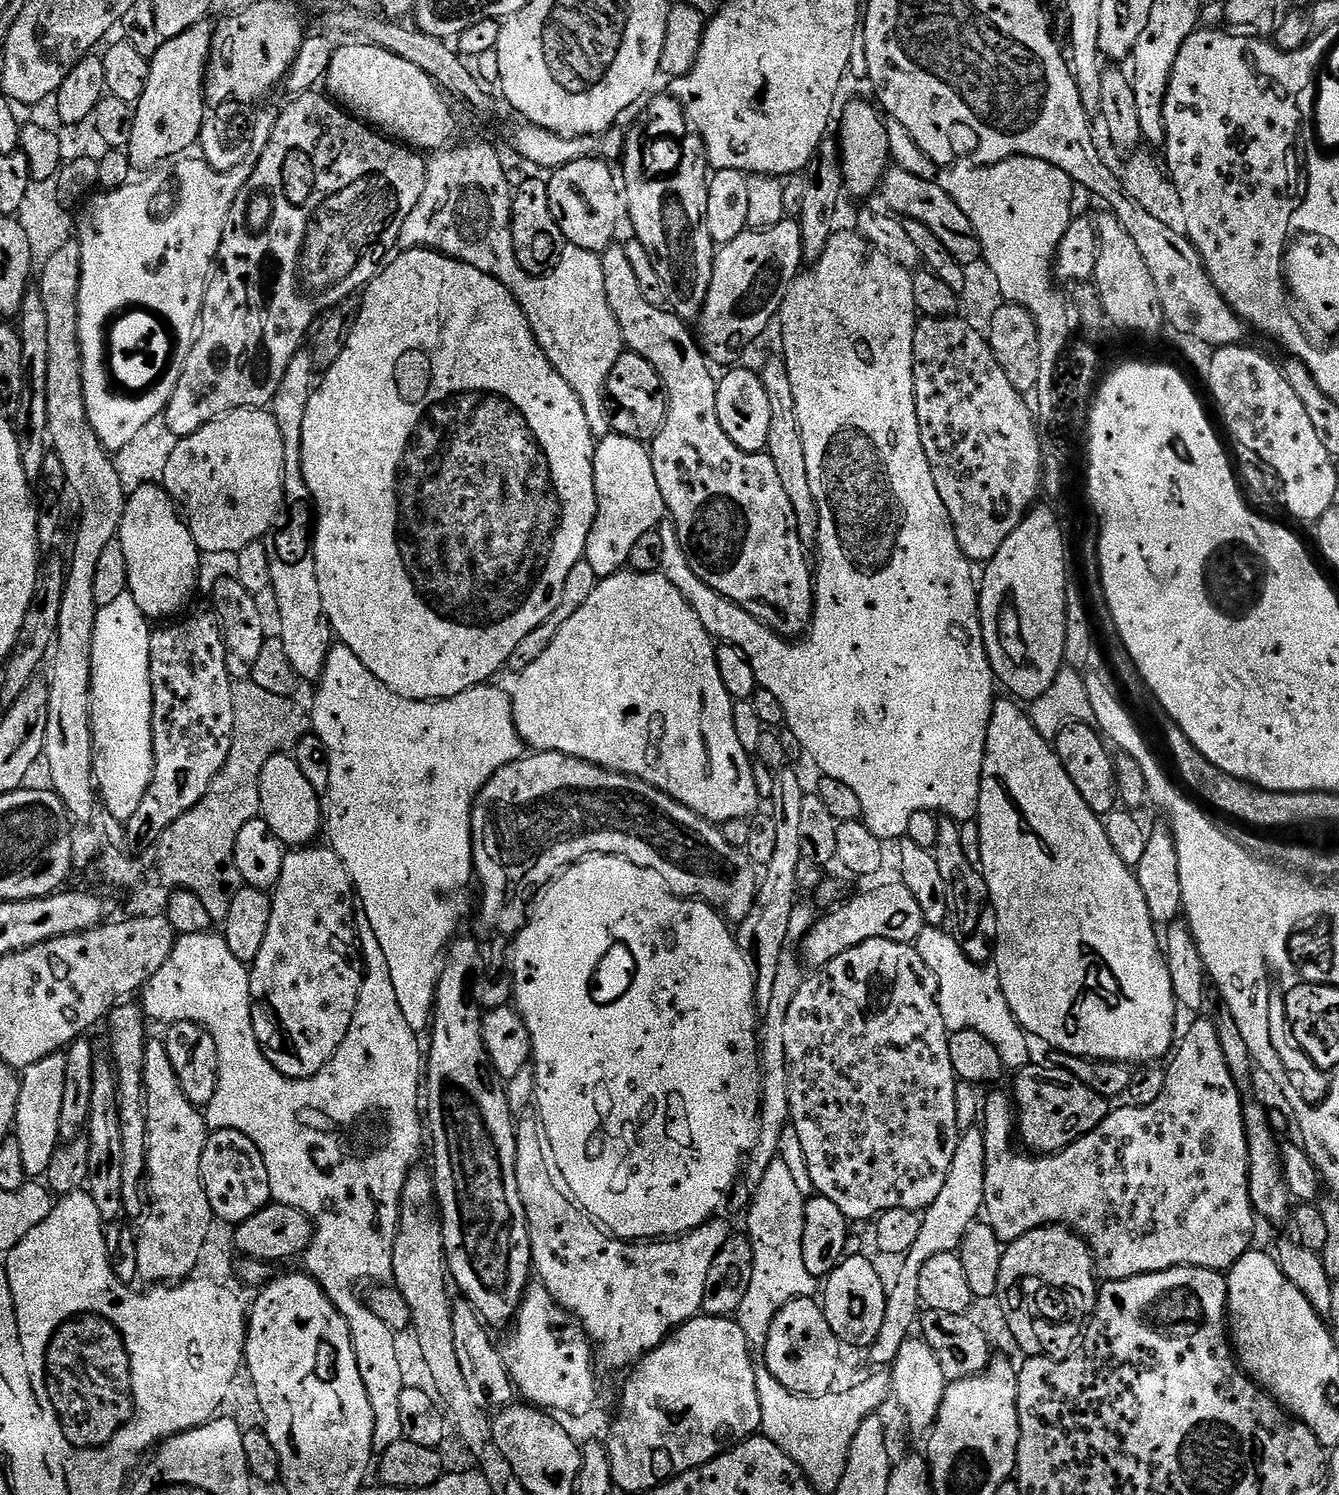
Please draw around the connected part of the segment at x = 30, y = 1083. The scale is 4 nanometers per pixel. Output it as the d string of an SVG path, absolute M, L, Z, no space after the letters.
M63 1051L47 1056L42 1062L23 1069L16 1107L14 1138L22 1146L22 1166L30 1178L40 1178L47 1173L61 1147L60 1119L62 1118L62 1098L66 1095L68 1057Z

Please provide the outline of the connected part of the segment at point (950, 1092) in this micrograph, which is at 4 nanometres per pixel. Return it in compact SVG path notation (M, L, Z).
M874 938L870 942L862 942L858 946L846 950L842 954L838 954L838 958L834 958L829 964L825 964L823 968L813 971L811 975L805 979L804 985L798 990L798 994L794 994L794 1000L790 1003L790 1010L783 1013L783 1016L785 1018L785 1056L786 1062L788 1063L789 1076L788 1100L789 1112L791 1114L790 1124L798 1134L798 1142L802 1142L802 1154L806 1154L806 1166L810 1170L813 1189L815 1189L819 1195L826 1197L830 1202L834 1202L834 1206L838 1206L838 1210L842 1210L842 1214L848 1217L849 1221L852 1222L868 1219L871 1221L873 1218L879 1217L881 1212L889 1212L895 1208L923 1213L936 1201L938 1194L942 1194L942 1186L946 1186L946 1178L954 1166L954 1156L960 1145L960 1137L962 1135L962 1127L960 1128L960 1108L956 1105L956 1084L958 1085L958 1077L954 1070L954 1066L950 1062L950 1046L948 1045L950 1033L946 1026L946 1022L942 1018L942 1010L940 1009L940 987L938 986L938 978L930 970L930 966L926 966L923 951L912 944L894 942L886 938Z

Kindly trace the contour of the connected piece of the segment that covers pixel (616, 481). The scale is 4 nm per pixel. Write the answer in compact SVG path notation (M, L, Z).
M609 434L596 445L594 480L596 517L584 547L584 559L590 562L598 578L613 576L631 561L635 544L647 532L661 527L666 516L662 490L654 474L649 445L629 436Z

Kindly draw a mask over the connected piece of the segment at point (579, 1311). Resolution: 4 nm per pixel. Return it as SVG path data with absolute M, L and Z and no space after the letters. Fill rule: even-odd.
M529 1110L516 1120L516 1177L518 1178L518 1190L522 1194L522 1202L526 1206L526 1218L528 1219L528 1233L530 1234L530 1246L532 1247L532 1267L535 1275L540 1275L539 1283L548 1293L564 1307L564 1311L575 1316L580 1321L584 1331L587 1332L589 1340L598 1349L598 1356L604 1359L604 1364L608 1368L628 1368L644 1359L649 1352L655 1350L659 1344L665 1343L668 1337L681 1328L687 1320L693 1320L701 1315L704 1306L704 1295L706 1294L707 1282L710 1278L710 1266L714 1266L714 1258L726 1246L730 1229L724 1218L713 1218L707 1220L702 1226L698 1226L692 1232L685 1232L682 1236L675 1238L661 1238L655 1242L629 1242L620 1240L617 1236L609 1234L597 1221L593 1220L579 1203L566 1191L562 1183L560 1169L556 1166L556 1161L552 1159L552 1147L550 1138L546 1138L544 1124L540 1121L539 1115L535 1111Z

